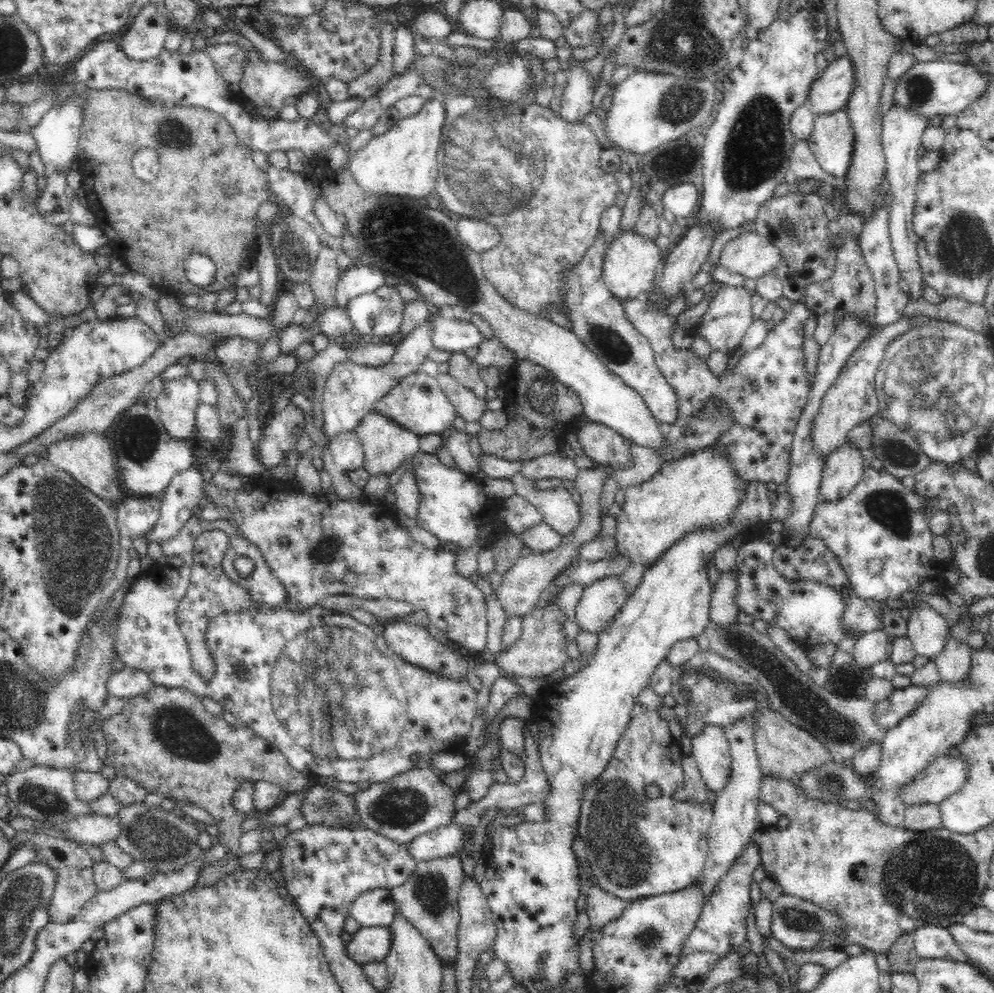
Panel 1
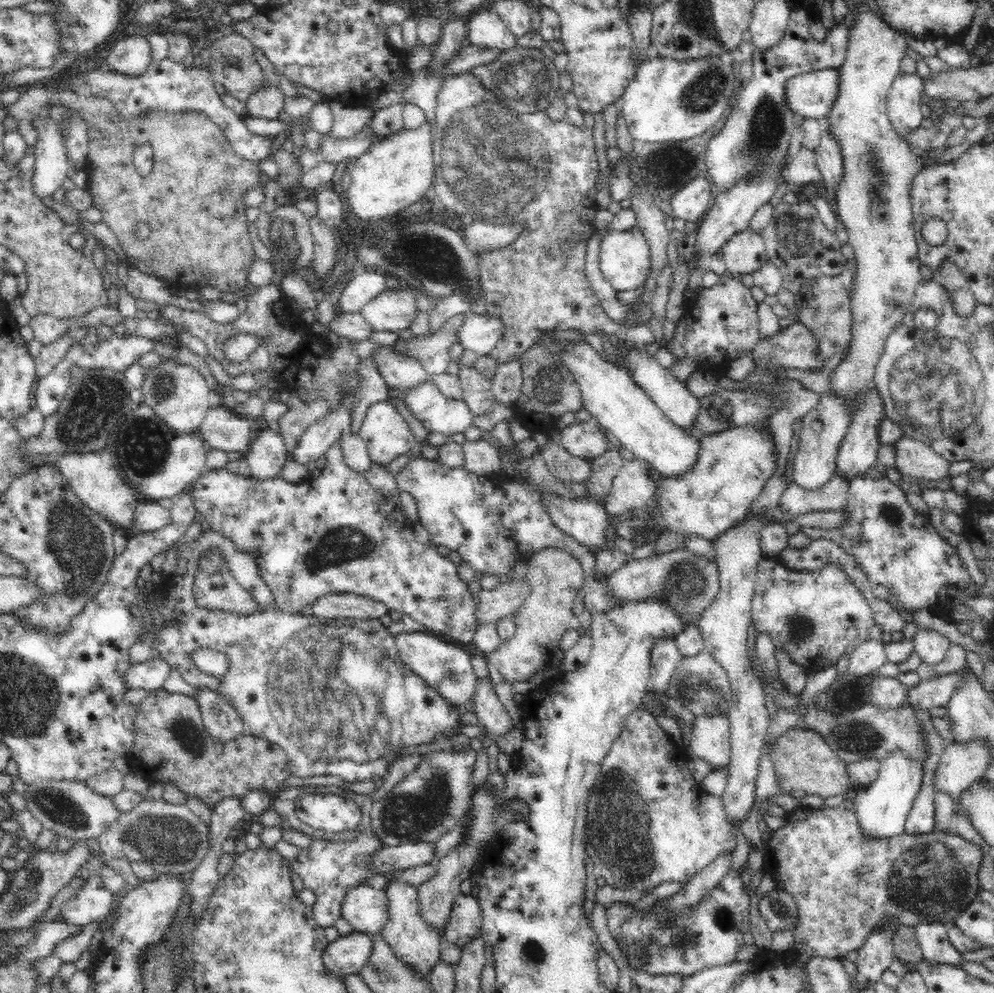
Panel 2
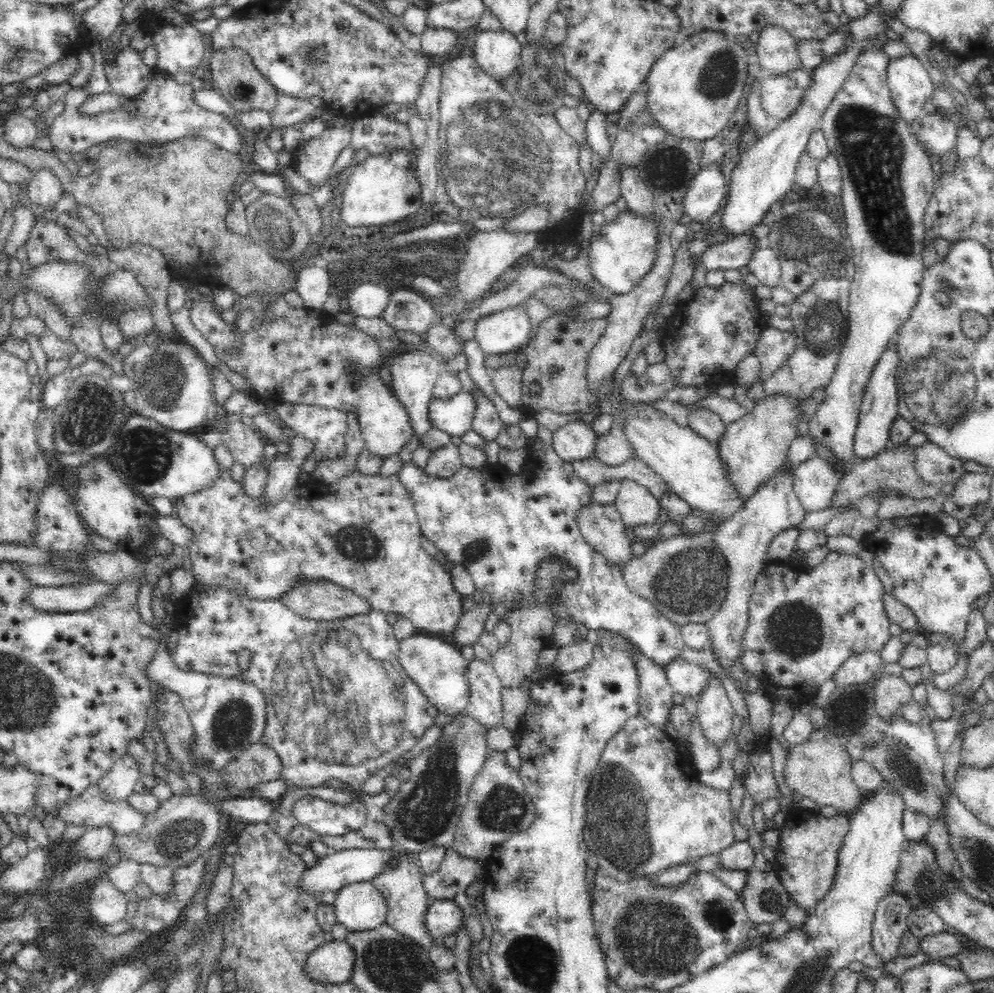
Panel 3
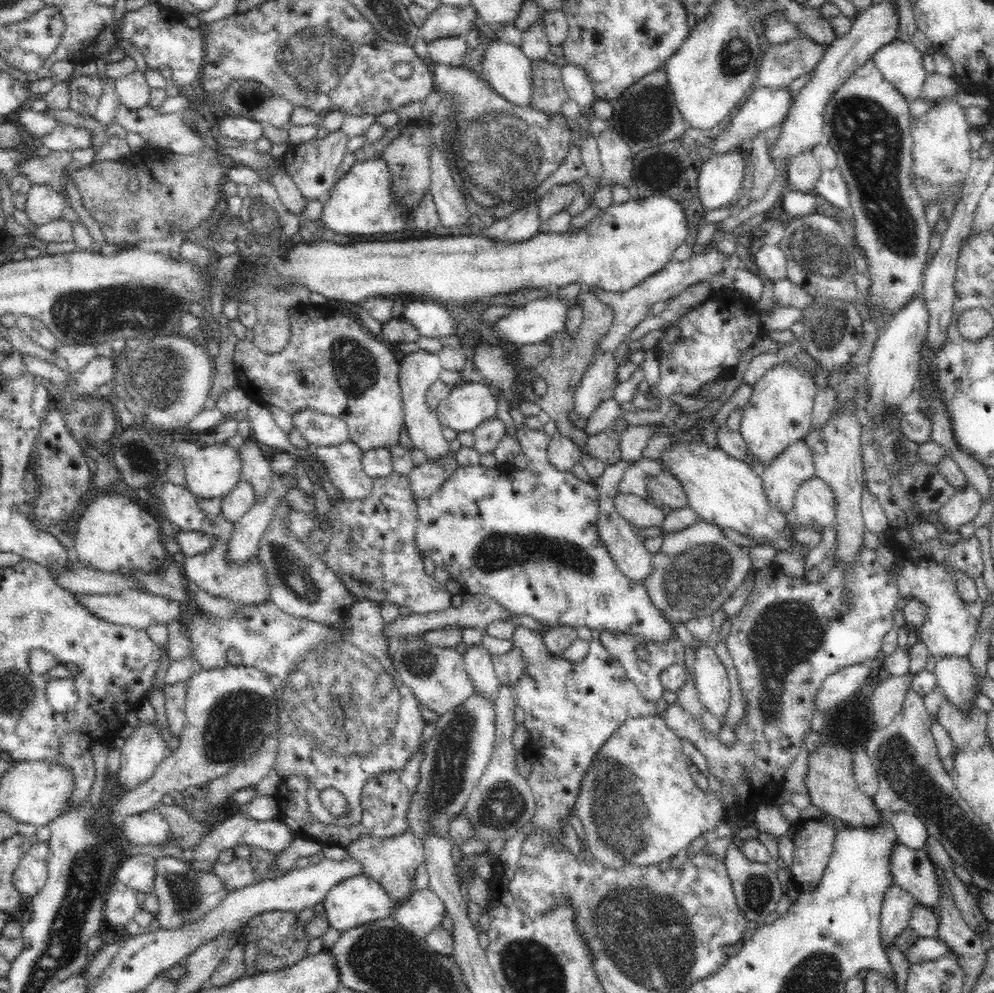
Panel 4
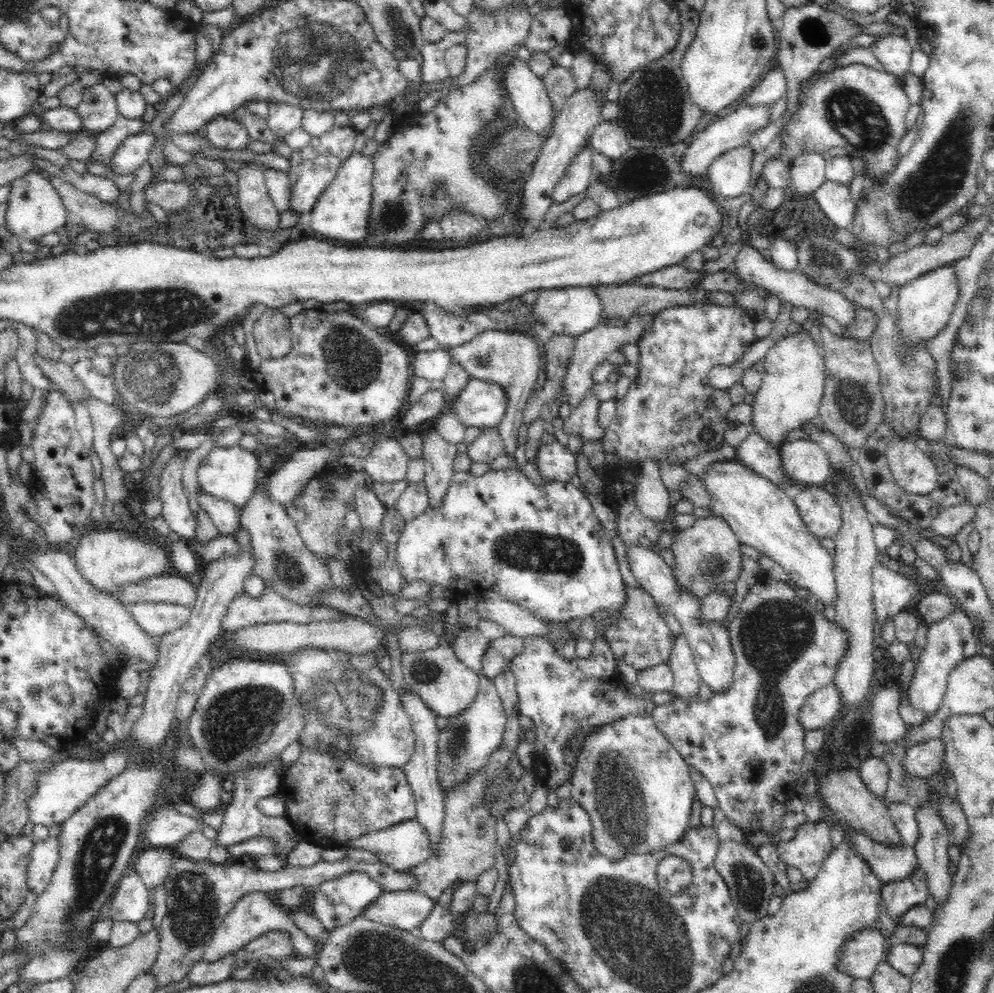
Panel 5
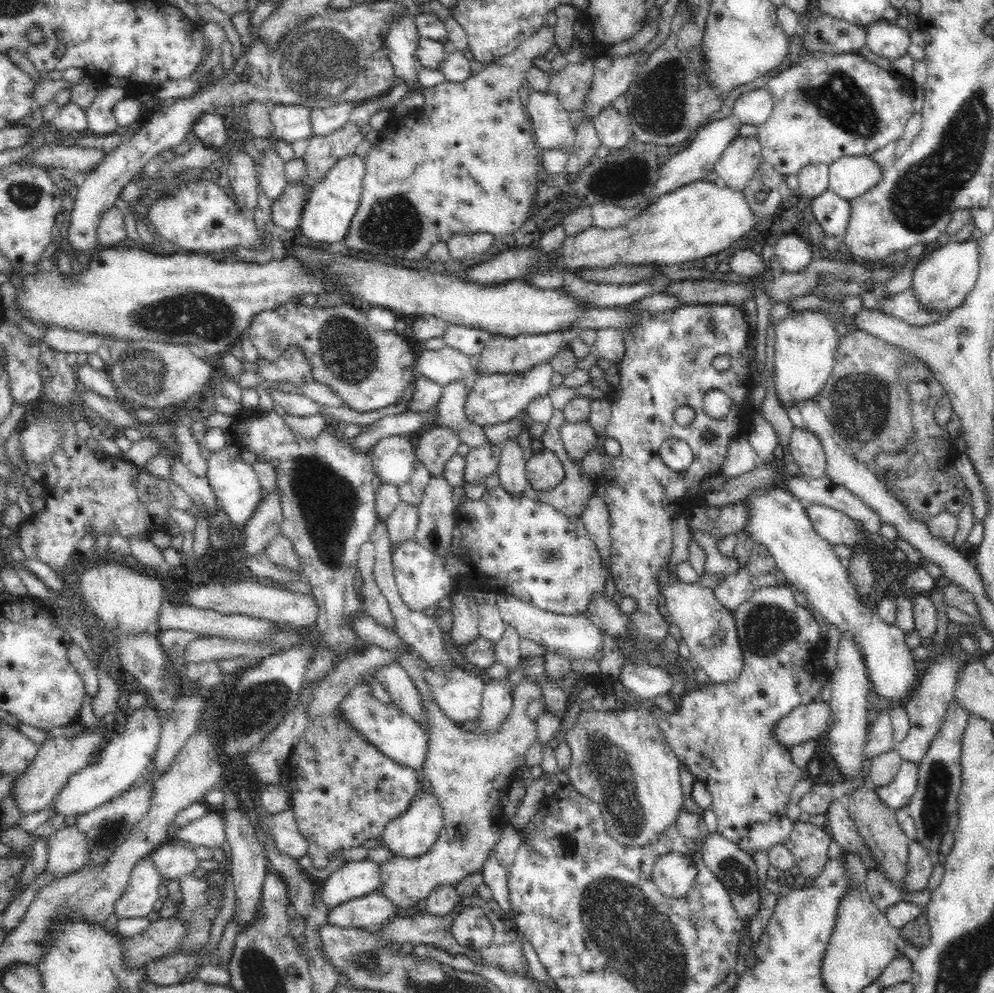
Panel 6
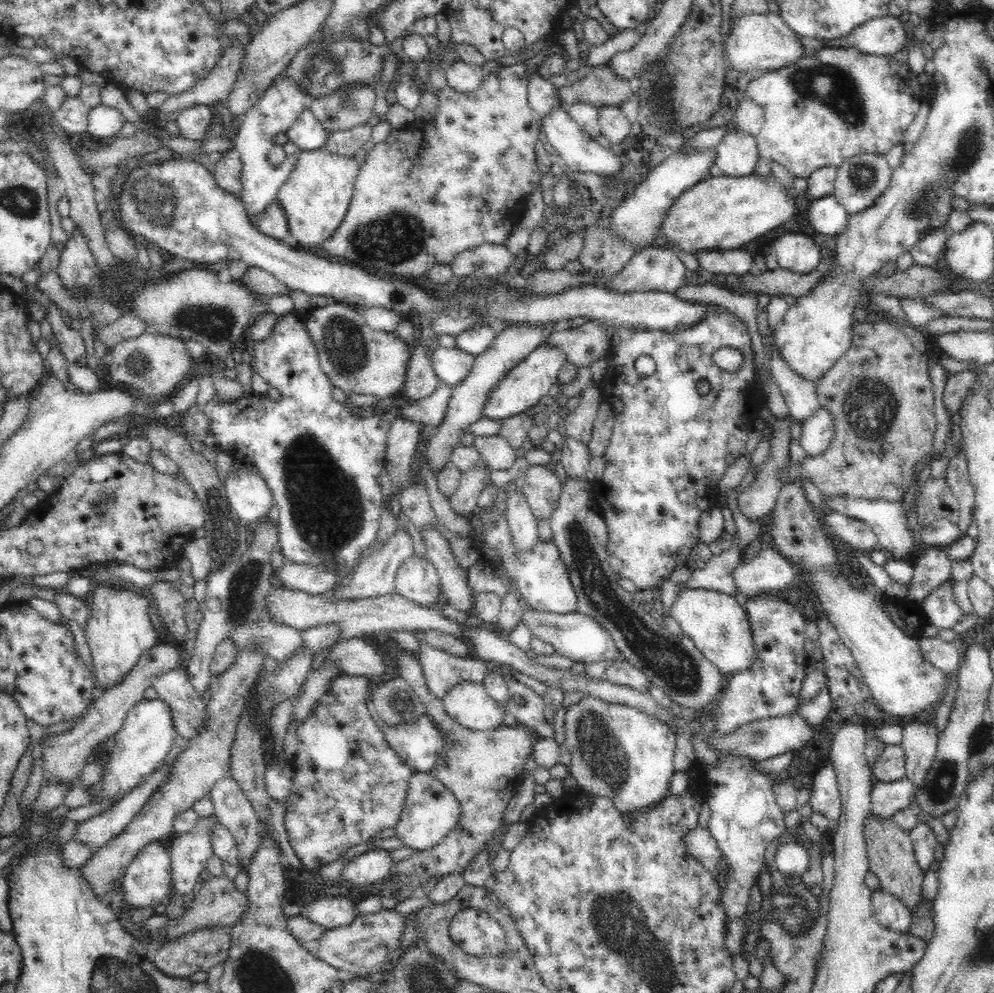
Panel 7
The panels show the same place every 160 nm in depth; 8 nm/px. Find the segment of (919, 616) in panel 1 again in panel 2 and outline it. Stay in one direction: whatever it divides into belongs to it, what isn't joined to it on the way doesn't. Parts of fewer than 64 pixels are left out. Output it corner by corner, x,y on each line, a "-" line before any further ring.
917,628
913,637
914,650
926,664
939,665
945,658
951,642
938,632

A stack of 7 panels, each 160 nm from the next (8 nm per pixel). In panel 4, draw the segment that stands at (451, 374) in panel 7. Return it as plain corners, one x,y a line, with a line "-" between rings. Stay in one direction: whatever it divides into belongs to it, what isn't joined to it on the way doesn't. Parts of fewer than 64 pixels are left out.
425,349
418,352
411,352
401,355
399,381
403,396
403,409
405,412
404,422
409,432
409,439
413,443
413,450
422,451
428,461
444,461
455,456
451,451
450,444
444,437
443,426
434,411
426,407
424,394
434,381
437,380
439,372
443,369
441,360
435,353
430,353

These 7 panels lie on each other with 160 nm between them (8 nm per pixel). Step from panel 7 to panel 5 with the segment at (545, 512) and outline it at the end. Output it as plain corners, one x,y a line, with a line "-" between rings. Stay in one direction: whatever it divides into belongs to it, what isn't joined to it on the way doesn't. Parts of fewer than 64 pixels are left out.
557,441
540,446
533,464
545,482
567,482
577,474
576,457

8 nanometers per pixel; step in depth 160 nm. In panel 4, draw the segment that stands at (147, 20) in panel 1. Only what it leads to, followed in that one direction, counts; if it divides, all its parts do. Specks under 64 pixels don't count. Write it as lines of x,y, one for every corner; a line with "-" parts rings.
136,71
115,79
119,102
130,112
149,106
150,87
145,77

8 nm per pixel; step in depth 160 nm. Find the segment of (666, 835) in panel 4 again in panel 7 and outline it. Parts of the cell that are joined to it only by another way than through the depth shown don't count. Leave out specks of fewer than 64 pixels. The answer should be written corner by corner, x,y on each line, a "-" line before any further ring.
584,696
565,712
565,745
571,755
569,777
576,778
579,788
586,792
609,798
622,814
632,814
636,810
654,806
669,792
668,782
675,771
675,732
672,732
655,718
625,704
604,702
598,698

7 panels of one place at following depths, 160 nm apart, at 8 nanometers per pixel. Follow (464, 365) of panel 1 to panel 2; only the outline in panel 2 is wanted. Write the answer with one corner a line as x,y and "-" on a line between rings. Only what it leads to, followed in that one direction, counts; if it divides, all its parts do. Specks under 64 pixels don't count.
462,365
457,377
463,388
463,399
474,418
489,414
497,403
491,391
491,379
487,379
475,366
468,368

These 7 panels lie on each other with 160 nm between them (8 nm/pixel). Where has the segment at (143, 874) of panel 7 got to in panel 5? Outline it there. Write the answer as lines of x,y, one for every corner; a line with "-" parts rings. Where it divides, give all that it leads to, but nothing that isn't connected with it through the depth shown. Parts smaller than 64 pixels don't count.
130,868
116,885
111,902
112,921
139,923
146,918
150,908
150,889
141,881
140,875

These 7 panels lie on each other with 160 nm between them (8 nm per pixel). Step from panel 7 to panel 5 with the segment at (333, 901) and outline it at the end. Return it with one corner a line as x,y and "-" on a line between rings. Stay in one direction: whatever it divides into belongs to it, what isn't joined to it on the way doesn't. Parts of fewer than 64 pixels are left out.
383,891
376,901
360,912
360,916
365,920
417,933
435,901
418,891

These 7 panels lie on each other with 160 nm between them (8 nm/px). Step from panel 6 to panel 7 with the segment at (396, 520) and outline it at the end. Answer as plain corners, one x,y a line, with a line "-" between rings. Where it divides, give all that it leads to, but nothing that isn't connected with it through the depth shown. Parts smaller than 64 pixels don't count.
400,527
388,539
387,543
370,556
362,559
355,566
352,577
343,583
342,587
336,587
333,596
328,598
330,603
334,601
347,601
358,598
376,597
396,592
396,574
398,574
399,566
413,555
412,539
401,530

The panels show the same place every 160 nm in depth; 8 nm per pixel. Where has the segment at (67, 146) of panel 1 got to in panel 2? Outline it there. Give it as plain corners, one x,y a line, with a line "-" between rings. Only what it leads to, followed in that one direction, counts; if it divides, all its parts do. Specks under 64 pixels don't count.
43,113
34,122
34,128
38,130
38,139
35,143
32,189
43,200
62,189
71,167
70,162
66,161
65,136
60,133
60,123
53,122

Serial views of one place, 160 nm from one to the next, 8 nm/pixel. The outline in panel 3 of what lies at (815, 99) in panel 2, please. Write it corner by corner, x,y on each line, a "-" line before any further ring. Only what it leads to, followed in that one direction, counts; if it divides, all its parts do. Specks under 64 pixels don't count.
805,69
778,76
764,75
758,88
764,113
778,120
788,119
799,108
804,90
810,82
812,75

